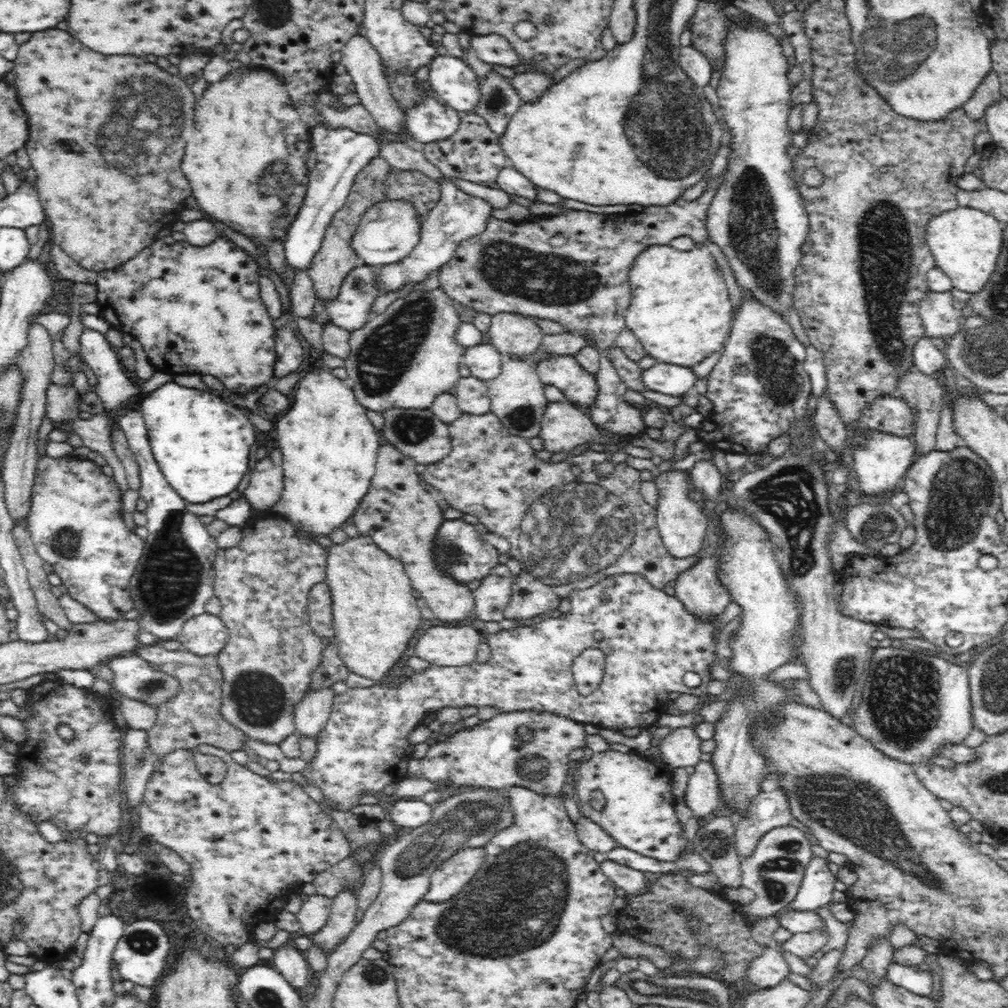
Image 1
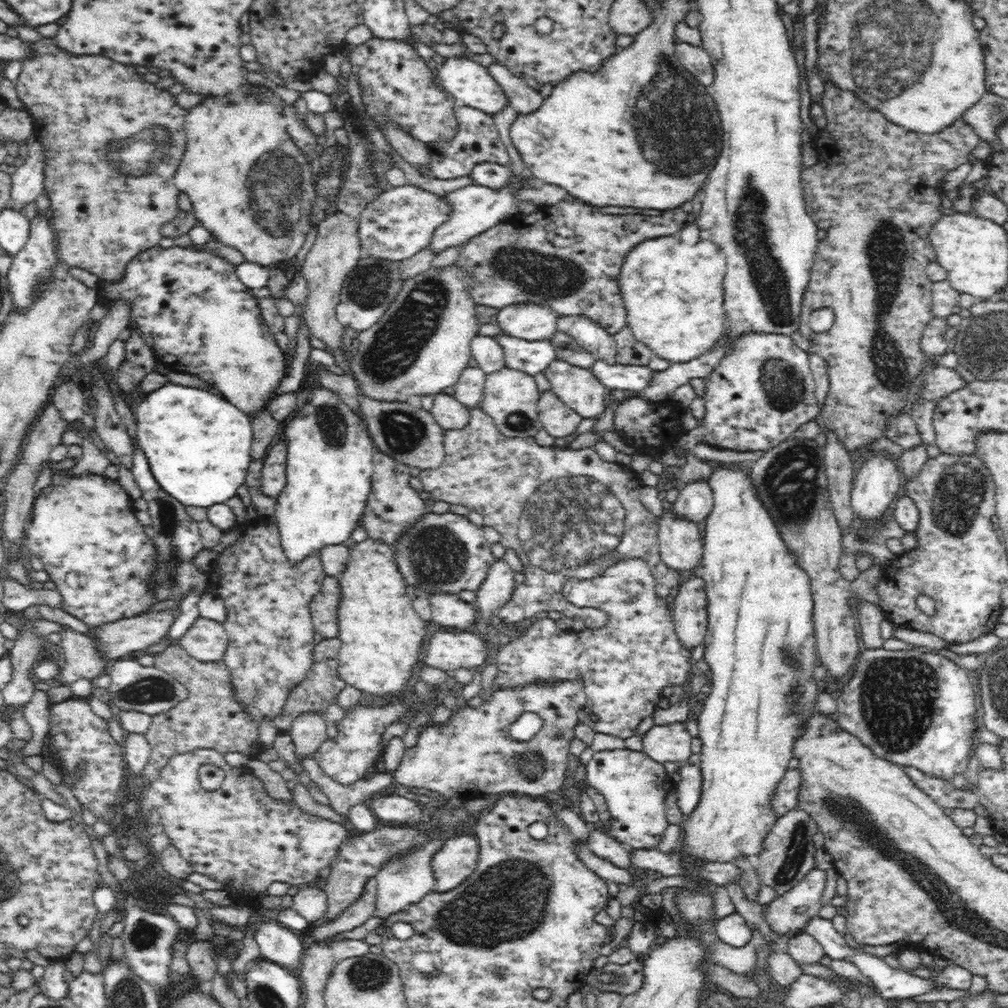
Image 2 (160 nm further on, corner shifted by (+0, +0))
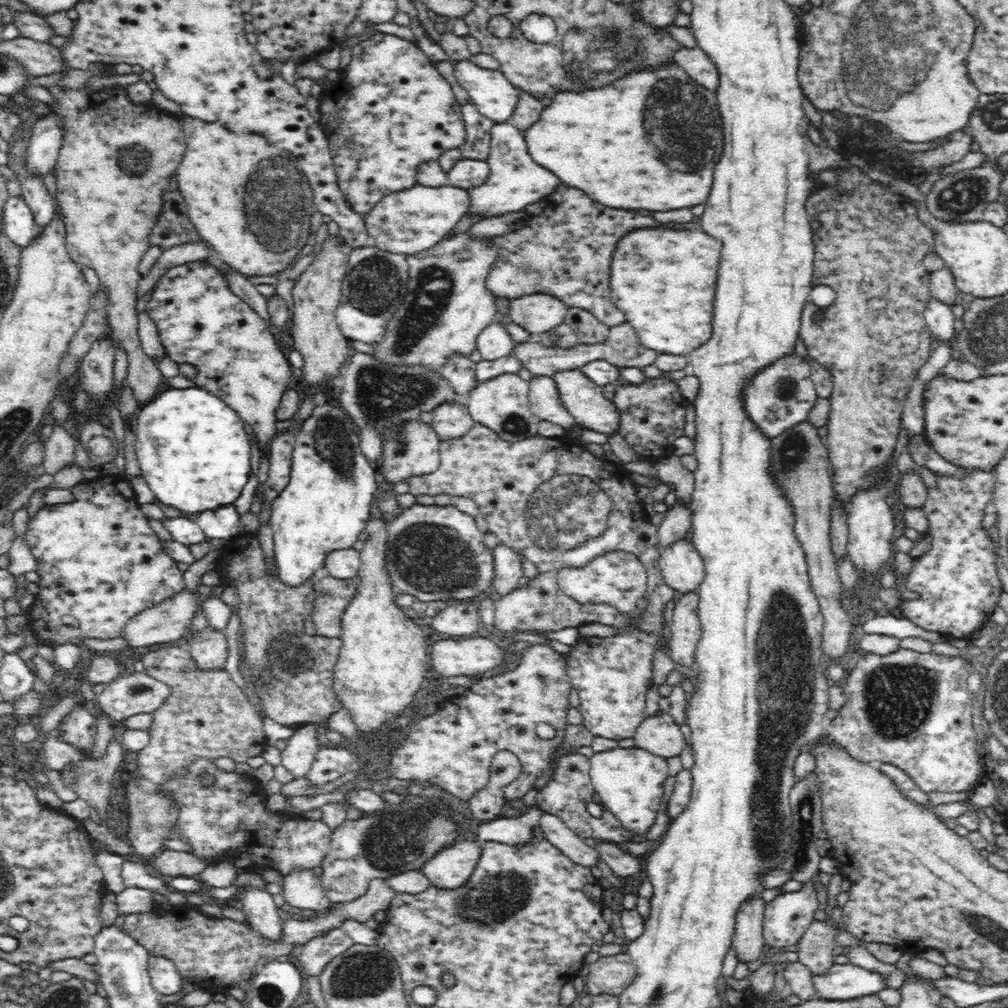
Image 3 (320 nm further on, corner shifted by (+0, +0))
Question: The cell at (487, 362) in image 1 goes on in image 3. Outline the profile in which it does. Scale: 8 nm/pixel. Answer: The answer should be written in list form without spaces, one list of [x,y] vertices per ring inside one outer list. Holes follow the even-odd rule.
[[[499,318],[484,328],[476,338],[476,348],[480,351],[482,359],[487,361],[508,355],[514,345],[506,323]]]

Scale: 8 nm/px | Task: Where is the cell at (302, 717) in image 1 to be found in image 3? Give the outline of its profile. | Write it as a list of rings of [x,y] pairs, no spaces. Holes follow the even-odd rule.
[[[304,723],[298,728],[295,733],[288,739],[288,745],[281,752],[281,764],[287,768],[288,772],[295,779],[306,777],[311,769],[311,764],[314,762],[316,753],[320,750],[319,727],[318,724]]]

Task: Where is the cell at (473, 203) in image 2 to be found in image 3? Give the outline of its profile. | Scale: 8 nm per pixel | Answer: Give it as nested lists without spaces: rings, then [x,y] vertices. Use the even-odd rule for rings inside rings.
[[[509,122],[496,123],[491,132],[490,154],[487,158],[490,174],[484,184],[466,189],[470,195],[468,213],[479,213],[483,216],[500,216],[507,212],[524,211],[528,204],[545,200],[558,188],[558,178],[544,167],[534,162],[526,148],[524,134]]]

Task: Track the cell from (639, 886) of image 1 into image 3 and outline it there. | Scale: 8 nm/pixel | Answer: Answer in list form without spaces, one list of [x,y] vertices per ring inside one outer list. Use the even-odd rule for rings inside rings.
[[[543,812],[539,826],[543,830],[545,839],[561,850],[570,860],[587,867],[597,865],[599,852],[595,847],[586,845],[584,839],[568,828],[560,817]]]

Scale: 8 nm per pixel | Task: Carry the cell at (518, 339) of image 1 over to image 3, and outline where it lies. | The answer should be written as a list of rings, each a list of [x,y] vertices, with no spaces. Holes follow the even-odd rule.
[[[534,293],[512,299],[508,314],[509,320],[526,329],[535,339],[564,323],[568,309],[556,296]]]

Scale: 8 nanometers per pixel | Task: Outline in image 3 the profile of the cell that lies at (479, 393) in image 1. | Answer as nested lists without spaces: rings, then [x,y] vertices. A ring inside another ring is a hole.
[[[458,355],[452,358],[441,368],[441,375],[452,385],[461,399],[465,399],[471,390],[478,384],[475,379],[477,364],[469,357]]]

